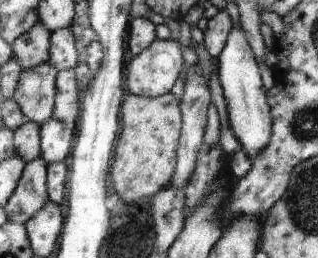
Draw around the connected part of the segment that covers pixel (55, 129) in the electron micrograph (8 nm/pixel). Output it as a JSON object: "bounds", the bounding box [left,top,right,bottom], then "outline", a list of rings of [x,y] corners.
{"bounds":[40,118,73,164],"outline":[[[51,118],[40,126],[40,148],[43,150],[43,158],[49,164],[57,164],[64,161],[71,150],[73,142],[73,130],[69,130],[66,124],[57,118]]]}

